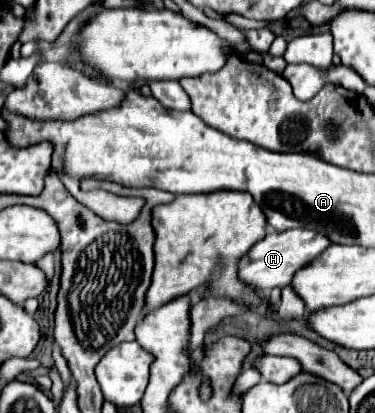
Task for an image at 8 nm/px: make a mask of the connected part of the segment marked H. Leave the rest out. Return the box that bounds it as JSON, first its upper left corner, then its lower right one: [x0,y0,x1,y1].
[240,231,332,291]

